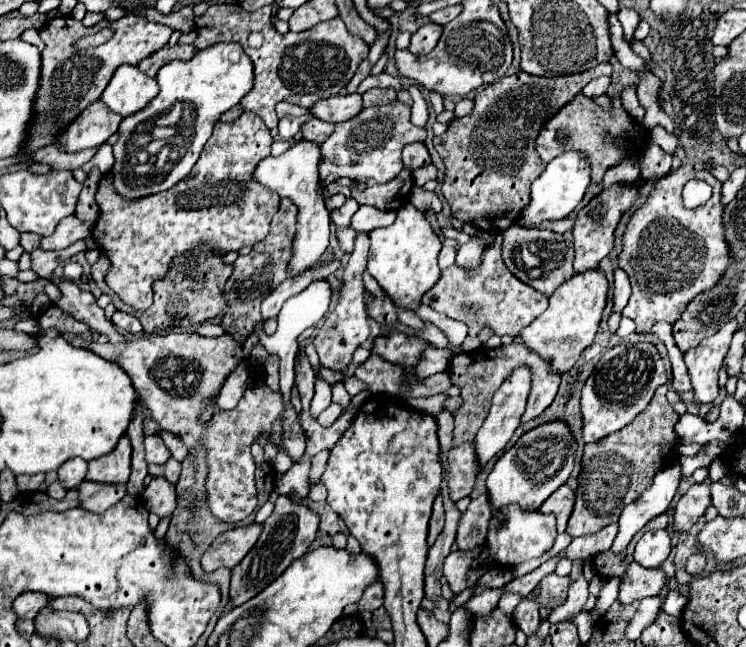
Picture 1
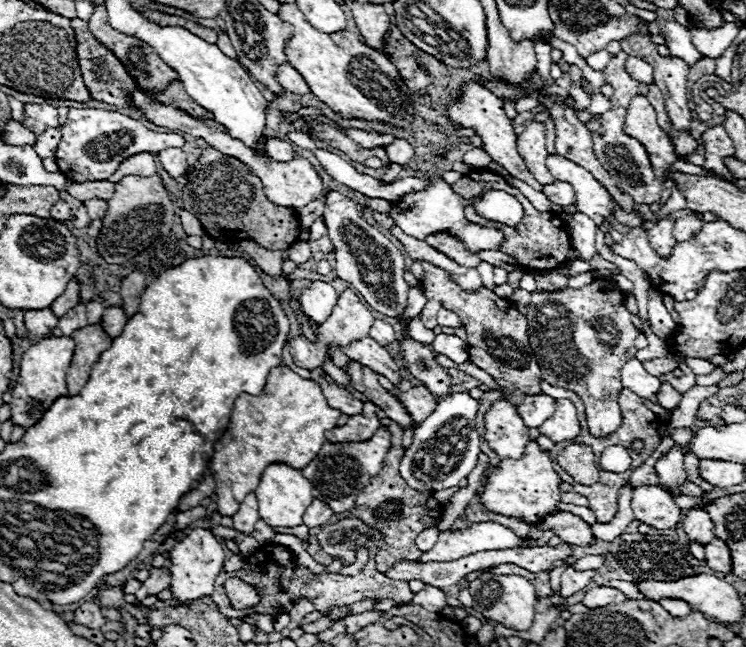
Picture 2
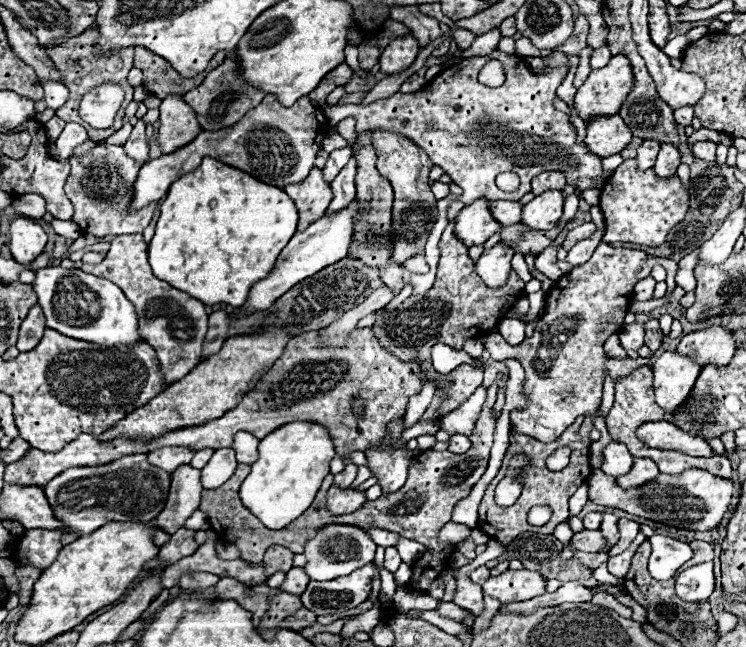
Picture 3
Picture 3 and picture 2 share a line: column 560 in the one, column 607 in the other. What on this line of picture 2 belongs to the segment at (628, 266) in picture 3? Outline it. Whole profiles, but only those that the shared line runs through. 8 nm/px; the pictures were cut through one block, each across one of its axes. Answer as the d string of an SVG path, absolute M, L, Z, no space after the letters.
M596 278L582 288L566 286L558 292L532 292L530 304L524 308L530 348L538 358L538 366L542 366L542 378L552 386L568 388L582 398L586 406L586 422L594 436L606 436L622 424L622 414L618 406L618 394L622 390L620 370L630 358L634 358L634 340L640 334L630 322L630 312L624 306L624 298L624 292L618 290L614 280Z

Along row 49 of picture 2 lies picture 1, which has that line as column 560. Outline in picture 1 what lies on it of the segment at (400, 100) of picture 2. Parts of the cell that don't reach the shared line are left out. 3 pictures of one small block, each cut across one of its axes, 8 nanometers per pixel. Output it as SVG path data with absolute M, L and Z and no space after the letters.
M600 268L578 272L550 296L550 306L546 308L546 312L540 314L532 324L528 324L520 336L524 338L524 344L530 350L550 360L552 368L564 374L576 364L582 350L594 342L602 310L606 308L606 298L608 298L608 280Z

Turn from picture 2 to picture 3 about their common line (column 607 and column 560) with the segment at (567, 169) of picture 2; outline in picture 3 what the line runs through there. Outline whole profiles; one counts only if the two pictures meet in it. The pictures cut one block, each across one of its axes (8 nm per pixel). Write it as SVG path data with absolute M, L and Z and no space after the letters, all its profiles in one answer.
M546 190L544 194L536 196L532 202L524 204L522 222L532 230L550 230L558 226L564 208L562 190Z

